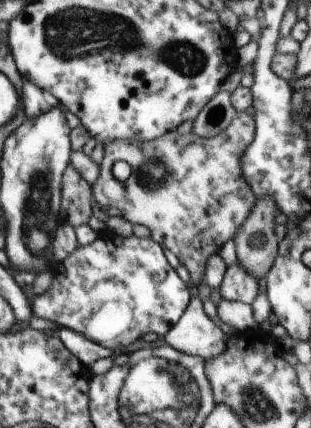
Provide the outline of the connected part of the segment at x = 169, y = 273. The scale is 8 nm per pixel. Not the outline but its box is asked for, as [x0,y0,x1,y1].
[32,229,192,354]

